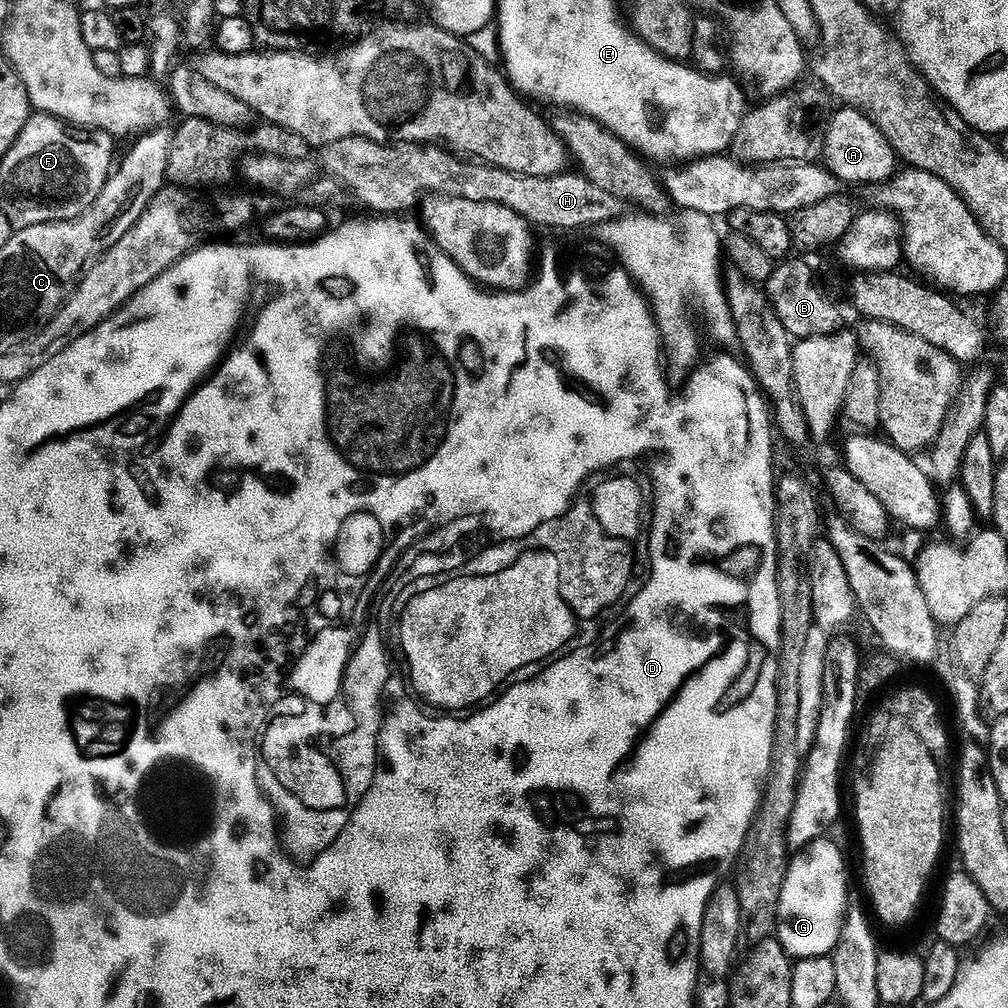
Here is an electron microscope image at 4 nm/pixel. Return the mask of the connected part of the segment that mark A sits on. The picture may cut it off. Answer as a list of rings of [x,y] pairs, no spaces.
[[[844,106],[833,116],[823,159],[837,181],[848,184],[880,184],[891,181],[898,171],[898,153],[876,121],[859,107]]]

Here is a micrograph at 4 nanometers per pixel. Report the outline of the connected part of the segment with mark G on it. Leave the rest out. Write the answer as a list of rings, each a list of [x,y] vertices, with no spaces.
[[[825,836],[799,851],[787,865],[776,933],[790,958],[797,960],[831,955],[839,940],[849,900],[846,862],[836,843]]]

